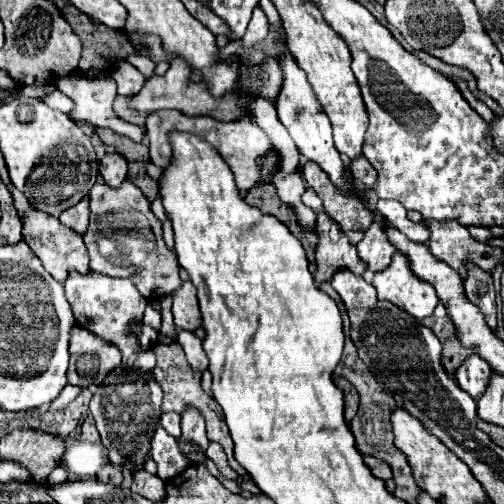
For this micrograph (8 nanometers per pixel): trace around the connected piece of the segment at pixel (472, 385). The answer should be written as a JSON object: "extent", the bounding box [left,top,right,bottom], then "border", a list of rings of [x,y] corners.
{"extent":[454,354,490,398],"border":[[[472,354],[468,360],[464,360],[454,372],[454,378],[458,380],[458,384],[472,398],[480,398],[480,394],[484,392],[484,388],[488,384],[488,376],[490,376],[490,366],[486,364],[486,360],[482,360],[476,354]]]}

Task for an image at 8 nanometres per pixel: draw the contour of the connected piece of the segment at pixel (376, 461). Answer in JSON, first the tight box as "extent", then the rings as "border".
{"extent":[364,456,394,480],"border":[[[364,456],[368,468],[372,468],[372,474],[374,476],[380,476],[382,480],[394,480],[394,474],[392,474],[392,468],[388,466],[388,462],[380,460],[380,458],[374,458],[374,456]]]}

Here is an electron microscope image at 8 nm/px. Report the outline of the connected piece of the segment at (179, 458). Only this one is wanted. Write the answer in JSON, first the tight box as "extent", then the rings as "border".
{"extent":[150,426,188,480],"border":[[[162,426],[156,428],[152,440],[150,440],[150,458],[156,462],[158,466],[158,476],[162,480],[168,480],[176,474],[180,474],[186,466],[188,466],[188,460],[184,460],[184,454],[180,452],[178,444],[176,444],[176,438],[170,436]]]}

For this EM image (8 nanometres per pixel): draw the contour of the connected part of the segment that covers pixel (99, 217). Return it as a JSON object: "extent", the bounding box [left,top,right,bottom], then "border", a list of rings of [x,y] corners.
{"extent":[84,176,182,300],"border":[[[98,176],[88,196],[90,224],[84,234],[84,244],[90,254],[92,272],[130,278],[146,300],[162,298],[180,288],[182,280],[176,252],[166,246],[162,224],[154,216],[150,202],[142,190],[130,180],[124,180],[120,188],[110,188],[102,176]]]}

